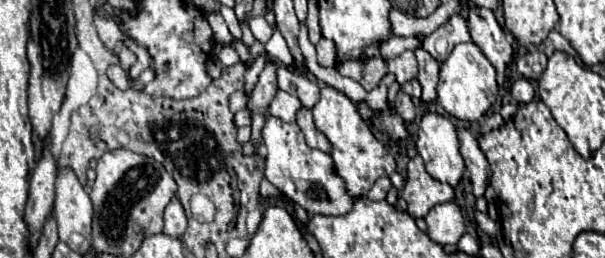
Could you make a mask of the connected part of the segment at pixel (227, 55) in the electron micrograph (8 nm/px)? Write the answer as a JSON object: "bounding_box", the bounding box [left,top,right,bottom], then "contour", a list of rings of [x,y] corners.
{"bounding_box":[218,45,240,67],"contour":[[[228,45],[218,51],[218,59],[220,59],[220,63],[222,63],[224,67],[230,67],[230,65],[234,65],[234,63],[240,61],[238,53],[236,53],[232,47],[228,47]]]}

